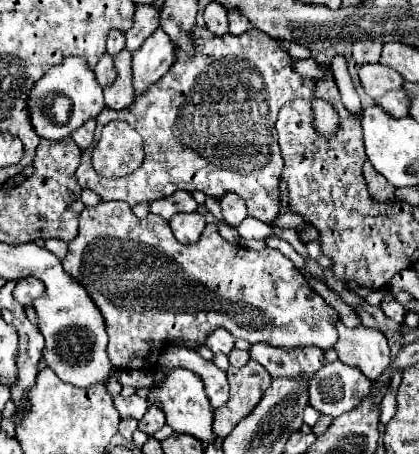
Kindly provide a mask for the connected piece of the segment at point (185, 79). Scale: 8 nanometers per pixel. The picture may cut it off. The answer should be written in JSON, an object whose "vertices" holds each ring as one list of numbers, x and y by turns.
{"vertices":[[195,28,197,52,195,56,187,58,183,50,177,52,175,66,159,78,149,90,135,96,131,106,123,110,105,108,97,118,97,130,111,122,111,120,125,120,129,122,145,142,145,160,143,164,125,178,101,178,89,160,89,152,83,154,81,166,75,172,75,178,81,188,89,188,99,194,103,200,123,200,129,206,137,206,141,202,155,202,161,198,171,196,177,190,201,190,207,196,221,198,225,192,239,194,245,204,249,216,269,224,275,220,279,212,277,200,277,186,279,176,283,170,281,150,277,146,277,130,275,120,277,112,283,104,295,98,313,98,313,80,301,78,291,68,291,56,283,52,271,36,259,30,249,30,241,36,225,34,215,36,207,28]]}

